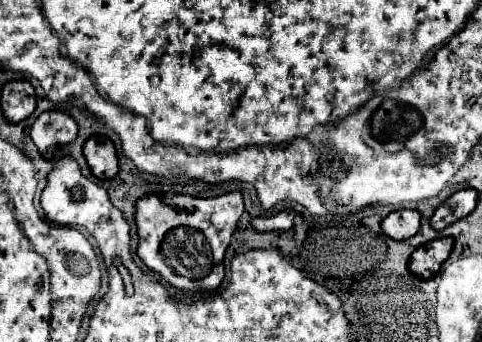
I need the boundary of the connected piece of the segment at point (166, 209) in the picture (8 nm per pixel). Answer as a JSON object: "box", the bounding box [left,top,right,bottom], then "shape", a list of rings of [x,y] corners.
{"box":[135,191,243,291],"shape":[[[237,191],[213,199],[193,199],[189,195],[171,195],[171,193],[143,197],[135,205],[135,221],[139,235],[137,255],[151,271],[159,273],[175,289],[213,291],[223,281],[223,257],[241,215],[243,215],[243,197]]]}

